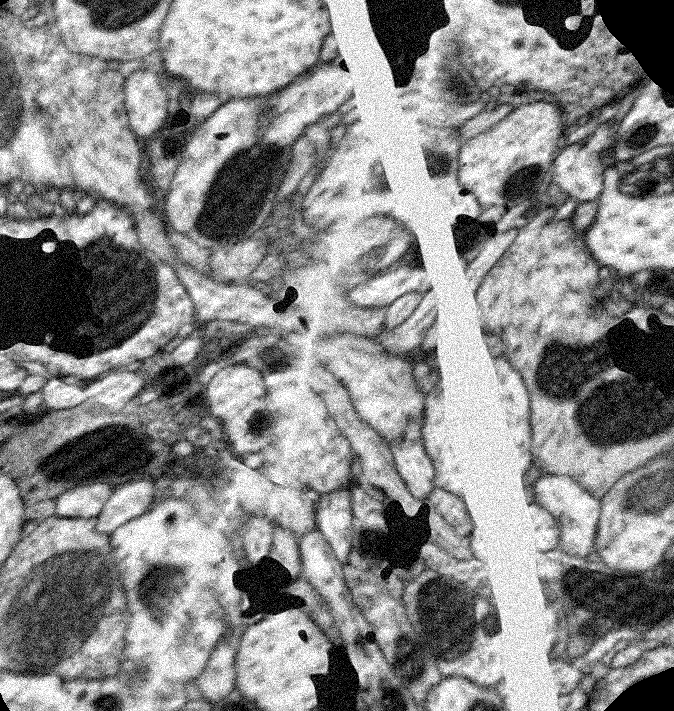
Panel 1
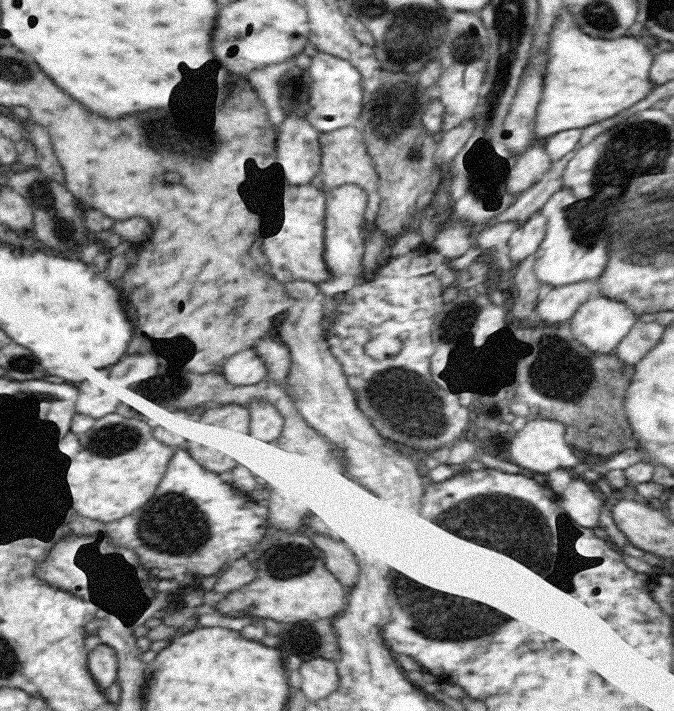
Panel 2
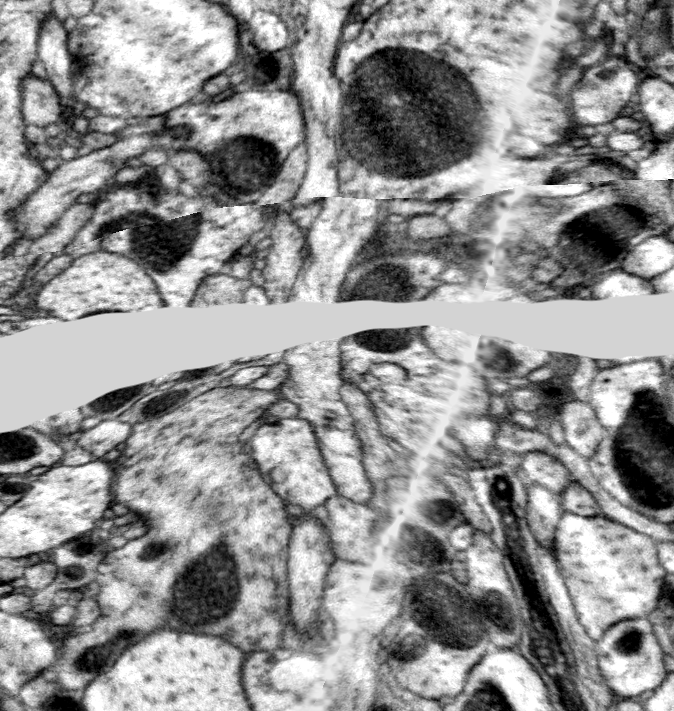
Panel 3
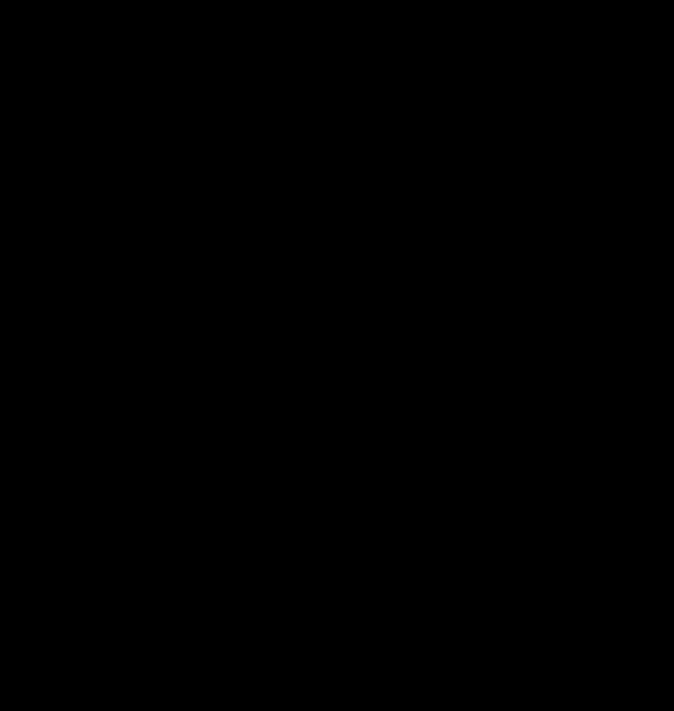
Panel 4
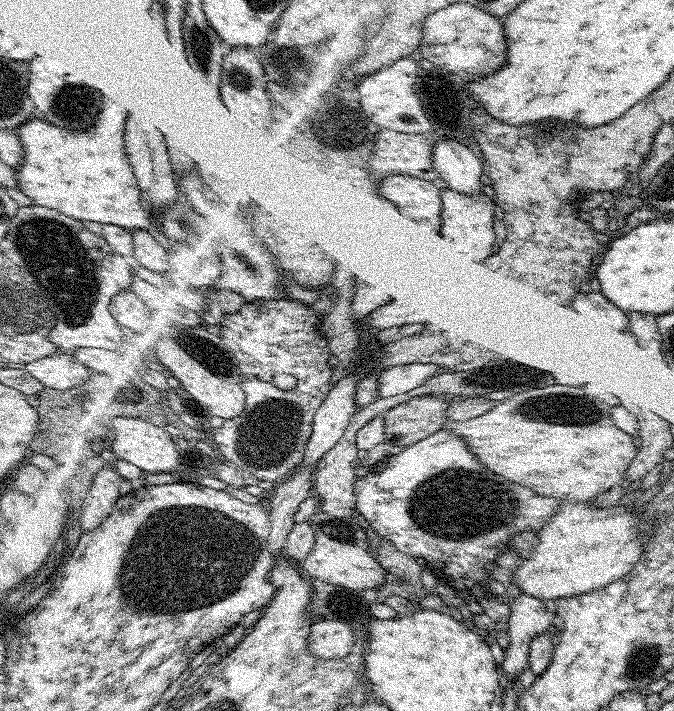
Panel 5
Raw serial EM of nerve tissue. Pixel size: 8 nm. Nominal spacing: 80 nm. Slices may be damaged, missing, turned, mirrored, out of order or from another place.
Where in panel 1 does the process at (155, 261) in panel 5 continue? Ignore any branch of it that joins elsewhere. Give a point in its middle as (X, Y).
(258, 535)

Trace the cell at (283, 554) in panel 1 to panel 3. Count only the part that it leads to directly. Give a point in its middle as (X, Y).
(543, 510)

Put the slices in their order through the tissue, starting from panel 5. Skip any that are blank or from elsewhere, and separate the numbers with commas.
5, 2, 3, 1

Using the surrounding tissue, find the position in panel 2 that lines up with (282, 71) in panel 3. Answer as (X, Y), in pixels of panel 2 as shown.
(324, 637)

